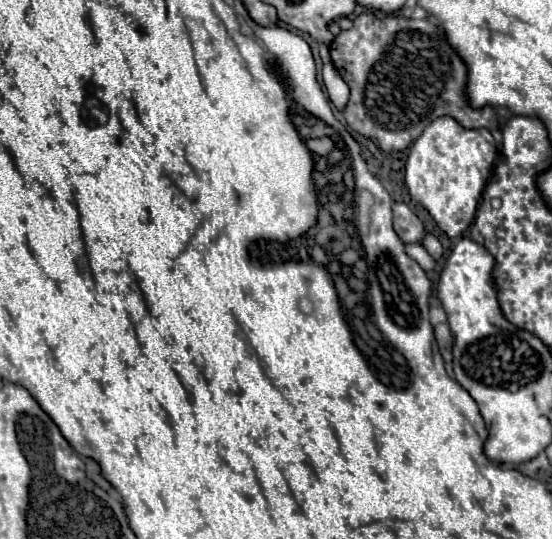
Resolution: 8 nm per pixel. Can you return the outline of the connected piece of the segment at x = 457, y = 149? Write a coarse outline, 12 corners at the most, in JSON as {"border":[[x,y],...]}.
{"border":[[442,116],[406,160],[406,186],[436,224],[474,222],[495,141]]}

